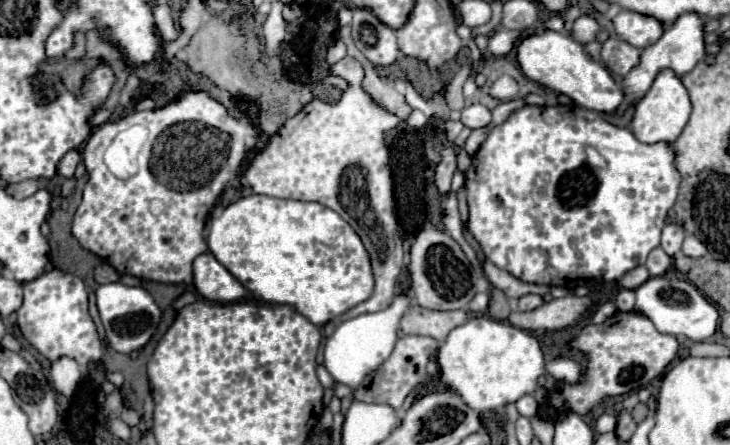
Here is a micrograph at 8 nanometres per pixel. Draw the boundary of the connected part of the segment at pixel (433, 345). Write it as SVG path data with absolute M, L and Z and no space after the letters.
M401 336L395 344L395 350L379 370L375 370L371 376L367 376L359 388L353 390L353 398L359 402L381 402L391 406L393 410L401 410L405 398L425 382L427 376L427 362L431 360L433 352L437 352L439 342L429 338L429 336Z

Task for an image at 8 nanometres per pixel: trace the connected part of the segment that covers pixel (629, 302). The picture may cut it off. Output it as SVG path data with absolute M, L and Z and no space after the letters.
M621 288L619 294L617 294L617 298L615 298L615 302L617 302L617 308L619 310L631 312L633 310L633 304L635 304L635 292L633 290L627 290L627 288Z

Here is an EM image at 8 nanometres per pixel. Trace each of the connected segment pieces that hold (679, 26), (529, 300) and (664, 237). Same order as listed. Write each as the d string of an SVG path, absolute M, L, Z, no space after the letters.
M687 12L687 14L681 14L671 26L665 28L663 36L657 40L657 44L651 44L643 50L641 54L641 64L637 68L633 68L627 76L625 76L625 82L627 86L623 86L623 92L625 92L625 102L623 106L617 110L617 114L621 114L631 102L639 100L653 84L655 76L659 70L663 68L669 68L673 70L677 76L683 76L687 72L691 72L695 68L695 64L705 56L705 18L695 14L695 12Z
M527 294L527 296L521 296L515 300L517 310L535 310L541 304L543 304L543 298L537 294Z
M671 222L671 224L665 224L663 228L663 234L661 234L661 248L673 256L681 250L681 244L683 244L683 238L685 238L685 230L683 226Z

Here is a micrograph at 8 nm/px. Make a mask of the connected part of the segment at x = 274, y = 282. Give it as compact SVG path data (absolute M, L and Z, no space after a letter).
M251 194L251 196L245 196L241 200L237 200L235 204L229 204L219 216L215 216L211 222L209 222L209 232L211 232L211 240L207 236L207 244L209 244L209 250L215 254L215 258L259 300L263 302L269 302L269 304L291 304L295 306L295 310L299 314L303 314L311 324L315 326L323 326L325 322L331 322L335 320L337 316L341 316L343 312L347 312L349 308L357 306L359 302L367 300L371 294L373 294L373 270L371 270L371 260L369 260L369 254L361 242L361 238L355 234L355 230L351 230L351 226L339 218L337 212L333 212L331 208L323 206L323 204L317 204L317 202L299 202L299 200L281 200L281 198L271 198L271 196L257 196L257 194Z

